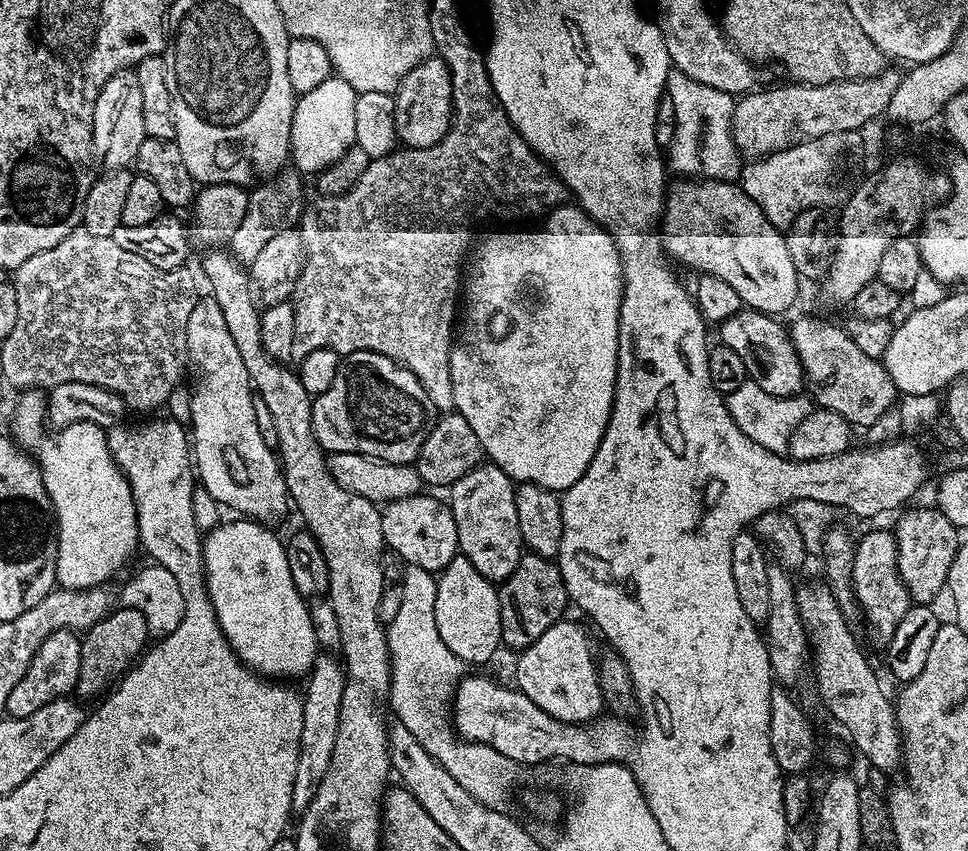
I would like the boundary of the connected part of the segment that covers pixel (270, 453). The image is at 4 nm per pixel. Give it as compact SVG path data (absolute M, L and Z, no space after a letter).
M208 294L206 298L197 299L194 311L190 314L190 322L186 322L186 342L188 343L187 359L196 367L196 392L191 393L192 397L192 419L190 421L190 440L194 445L194 468L198 473L199 483L204 483L204 488L217 500L220 504L225 504L228 508L233 508L236 514L243 514L245 517L251 518L257 522L272 522L268 520L276 520L279 516L284 516L290 512L290 497L288 487L284 481L284 470L278 459L277 453L274 451L273 445L262 442L262 434L258 430L258 418L254 418L254 389L252 381L248 379L246 374L246 366L242 362L242 354L238 354L238 346L234 342L234 338L230 338L230 330L226 330L226 314L222 314L222 306L218 306L216 297Z

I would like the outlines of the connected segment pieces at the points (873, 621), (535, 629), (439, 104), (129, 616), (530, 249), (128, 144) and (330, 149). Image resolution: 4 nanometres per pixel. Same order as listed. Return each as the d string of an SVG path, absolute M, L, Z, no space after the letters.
M876 528L865 534L861 540L855 541L856 553L852 567L852 593L856 595L859 611L864 611L864 620L872 631L872 644L880 650L887 649L894 638L894 630L898 630L898 622L913 607L914 601L906 590L902 578L898 574L898 550L896 549L896 533L884 528Z
M521 556L514 574L503 580L498 589L501 602L501 638L505 645L509 644L515 650L523 650L538 642L538 638L542 638L542 634L546 634L550 626L560 623L567 613L564 611L570 608L559 563L546 556Z
M433 54L423 60L410 74L402 78L394 93L397 113L403 118L397 119L398 140L406 148L429 148L445 136L452 127L454 105L452 102L452 73L439 55Z
M117 607L109 611L107 616L103 616L96 625L83 633L80 641L82 666L74 689L75 695L99 697L113 681L123 676L140 659L149 640L146 618L142 618L138 610Z
M565 202L549 211L543 217L544 225L541 228L516 228L513 232L492 232L478 247L471 253L470 263L466 268L466 275L462 280L462 323L458 328L458 335L455 337L452 353L448 359L448 378L450 381L450 393L452 392L452 400L455 411L462 414L462 418L466 418L466 422L470 422L470 426L474 429L474 434L478 434L478 442L482 442L484 447L484 455L493 464L497 464L513 482L520 484L537 484L543 488L549 488L551 492L562 494L570 486L574 486L574 482L578 482L578 478L582 478L582 474L586 474L586 470L590 466L590 462L594 458L594 454L598 450L598 446L604 437L604 430L607 424L608 413L608 393L606 388L611 389L614 384L614 373L618 366L618 350L620 349L620 302L622 299L622 252L612 241L612 236L607 227L601 226L584 211L583 208L572 202Z
M124 69L118 71L117 74L112 75L106 83L104 83L99 90L98 101L94 106L94 130L92 131L92 153L95 156L98 164L102 164L102 168L109 171L116 171L119 168L129 167L136 159L138 147L142 144L146 137L145 126L143 125L143 111L142 111L142 88L139 85L137 74L133 69Z
M331 76L313 90L303 93L296 101L291 119L291 150L293 167L303 175L318 174L353 147L355 135L355 103L358 93L344 79Z

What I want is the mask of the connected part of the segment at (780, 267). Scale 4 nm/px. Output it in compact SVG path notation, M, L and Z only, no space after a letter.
M701 179L701 184L671 185L664 202L664 248L669 257L673 256L680 264L693 268L693 273L717 276L722 282L730 282L738 290L741 305L756 312L779 317L796 300L800 292L801 277L796 275L794 262L790 262L790 250L786 250L785 233L776 228L762 214L762 210L739 183L727 179Z

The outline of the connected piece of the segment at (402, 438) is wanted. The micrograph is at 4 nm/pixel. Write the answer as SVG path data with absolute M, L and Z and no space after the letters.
M357 348L341 359L340 369L338 374L334 374L330 390L313 399L314 434L321 448L328 454L360 452L363 456L373 456L375 460L385 460L391 464L412 464L419 457L420 447L426 442L438 416L432 399L430 393L424 389L424 383L411 367L393 360L383 350Z

